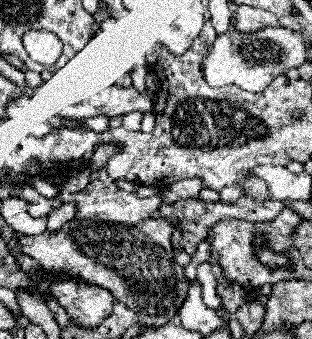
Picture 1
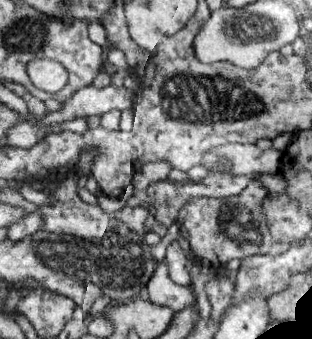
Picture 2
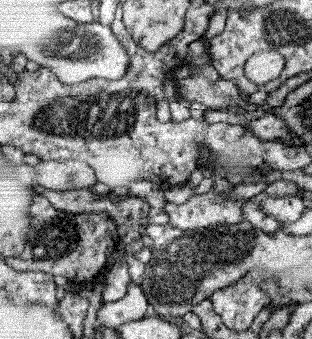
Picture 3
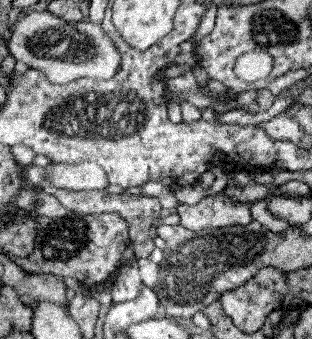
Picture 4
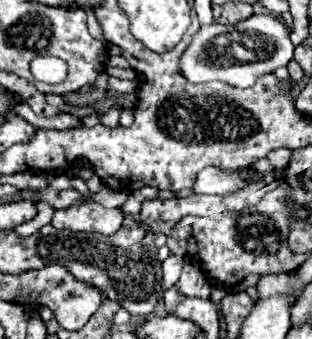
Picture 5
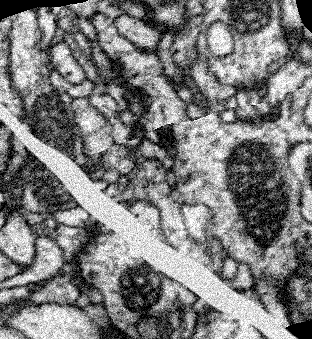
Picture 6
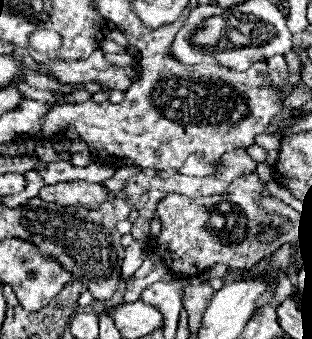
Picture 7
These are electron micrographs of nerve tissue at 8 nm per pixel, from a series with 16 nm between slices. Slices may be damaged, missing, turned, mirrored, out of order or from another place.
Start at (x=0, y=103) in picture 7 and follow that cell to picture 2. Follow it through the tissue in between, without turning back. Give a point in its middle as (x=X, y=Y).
(x=26, y=135)

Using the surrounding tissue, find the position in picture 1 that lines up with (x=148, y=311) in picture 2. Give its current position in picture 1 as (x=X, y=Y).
(x=179, y=336)

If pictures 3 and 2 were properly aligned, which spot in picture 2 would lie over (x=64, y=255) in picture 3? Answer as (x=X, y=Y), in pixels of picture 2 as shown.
(x=230, y=239)

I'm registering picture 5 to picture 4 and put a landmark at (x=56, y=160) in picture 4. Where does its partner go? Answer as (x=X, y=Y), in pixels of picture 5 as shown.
(x=245, y=164)

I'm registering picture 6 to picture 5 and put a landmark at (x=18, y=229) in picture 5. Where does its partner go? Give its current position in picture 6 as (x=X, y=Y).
(x=55, y=72)

